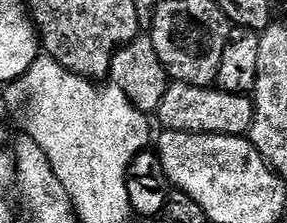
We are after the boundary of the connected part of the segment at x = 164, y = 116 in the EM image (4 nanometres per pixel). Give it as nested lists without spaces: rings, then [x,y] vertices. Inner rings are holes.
[[[168,84],[165,99],[161,99],[157,120],[164,130],[186,133],[212,133],[226,137],[241,137],[251,132],[255,102],[241,93],[227,93],[218,87],[202,89],[196,85]]]

